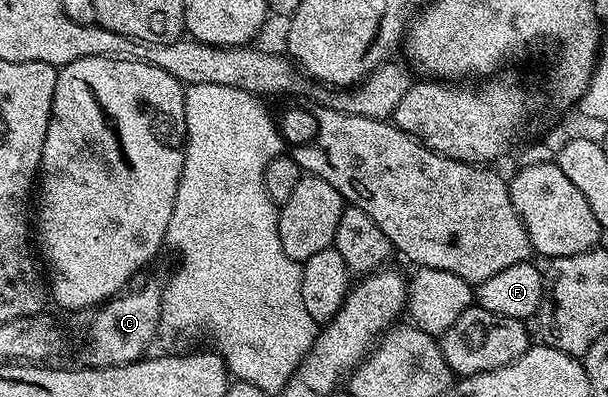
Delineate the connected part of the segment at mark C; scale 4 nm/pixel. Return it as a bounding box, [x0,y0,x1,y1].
[86,286,162,367]

